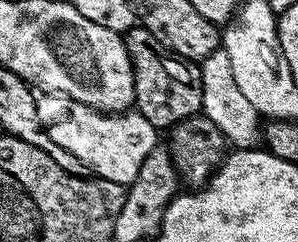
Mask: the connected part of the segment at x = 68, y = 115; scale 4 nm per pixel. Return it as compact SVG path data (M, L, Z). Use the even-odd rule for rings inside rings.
M48 93L38 97L38 114L42 128L48 131L52 143L57 143L59 147L64 147L76 159L80 159L91 174L108 179L112 183L120 183L129 187L136 179L136 171L140 171L140 163L148 159L148 151L152 151L159 144L159 130L144 119L144 115L137 111L127 111L124 113L101 113L99 109L88 107L76 99L66 97L62 93Z

